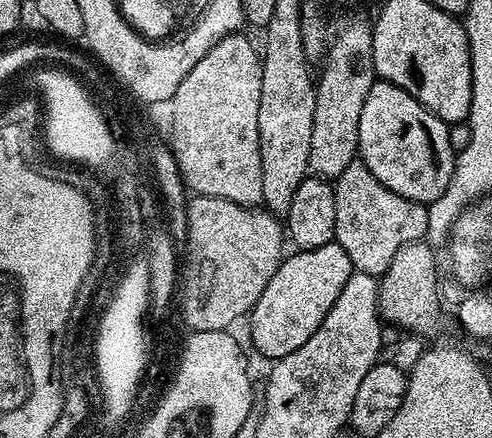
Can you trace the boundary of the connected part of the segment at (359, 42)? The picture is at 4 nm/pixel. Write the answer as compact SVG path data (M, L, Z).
M350 20L338 32L338 37L331 39L324 57L322 77L316 80L316 114L312 118L312 154L310 155L310 172L323 178L337 178L340 173L358 156L358 135L360 134L360 110L364 110L364 98L372 90L376 73L372 42L374 29L371 21Z

